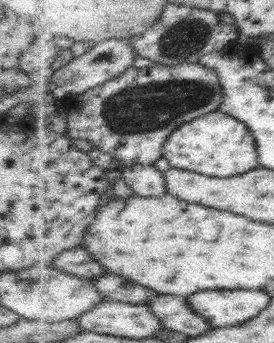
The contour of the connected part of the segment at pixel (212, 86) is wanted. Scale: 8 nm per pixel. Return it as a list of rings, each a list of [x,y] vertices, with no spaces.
[[[200,62],[175,64],[173,66],[131,67],[125,73],[98,85],[85,93],[71,94],[56,110],[53,117],[74,139],[87,139],[101,152],[108,153],[120,161],[122,166],[143,164],[153,165],[163,157],[163,148],[180,125],[220,109],[223,103],[223,88],[218,73]]]

